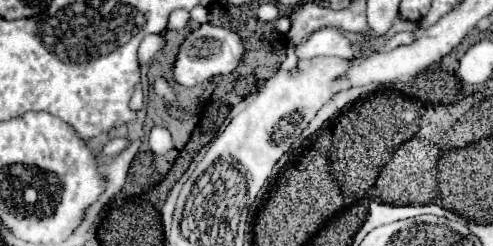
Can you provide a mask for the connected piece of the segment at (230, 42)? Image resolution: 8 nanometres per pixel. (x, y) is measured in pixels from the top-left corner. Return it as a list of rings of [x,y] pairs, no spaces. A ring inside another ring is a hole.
[[[202,24],[200,28],[192,30],[186,36],[186,40],[182,42],[182,46],[176,54],[172,74],[180,86],[196,86],[196,84],[202,84],[206,80],[212,80],[214,76],[230,74],[238,66],[242,56],[244,56],[244,44],[236,32],[222,28],[222,26]]]

